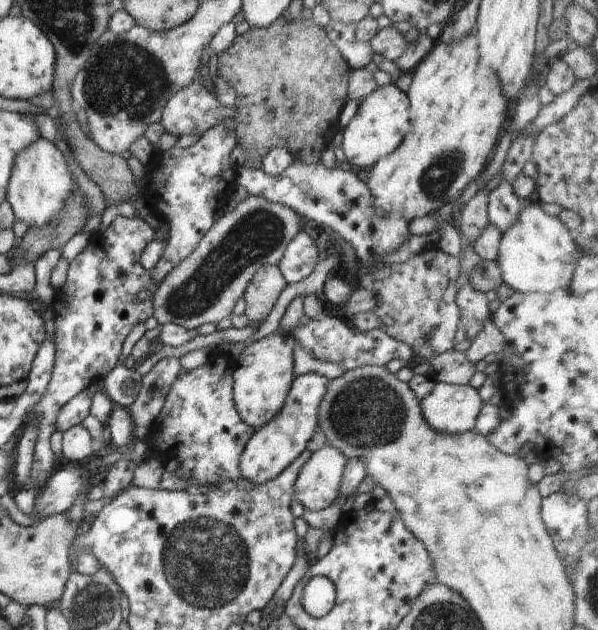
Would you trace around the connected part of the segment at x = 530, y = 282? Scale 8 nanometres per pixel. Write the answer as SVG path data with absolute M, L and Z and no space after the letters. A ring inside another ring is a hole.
M534 198L530 205L522 205L514 224L511 224L510 228L501 233L496 261L501 270L503 282L515 291L521 293L551 293L556 289L564 288L570 282L575 264L581 254L582 252L580 252L575 240L570 237L568 227L558 219L558 216L546 213L540 207L539 200Z

